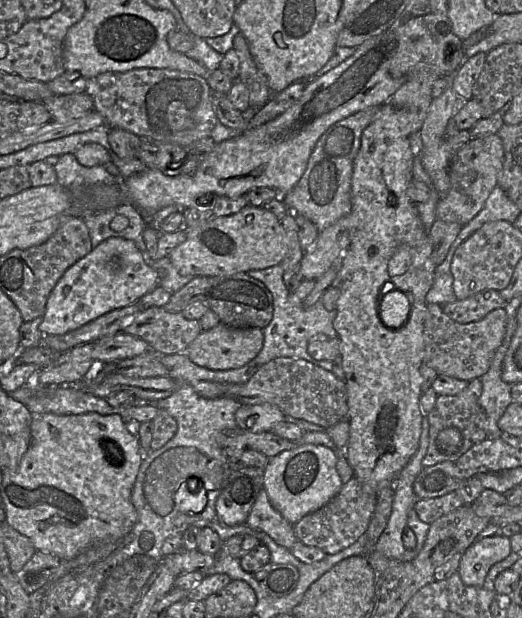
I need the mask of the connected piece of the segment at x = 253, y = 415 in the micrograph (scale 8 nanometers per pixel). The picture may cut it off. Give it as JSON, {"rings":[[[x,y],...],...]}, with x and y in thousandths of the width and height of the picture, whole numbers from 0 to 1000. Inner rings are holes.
{"rings":[[[506,652],[494,655],[462,657],[450,668],[450,681],[458,694],[479,701],[517,699],[548,673],[525,654]]]}

